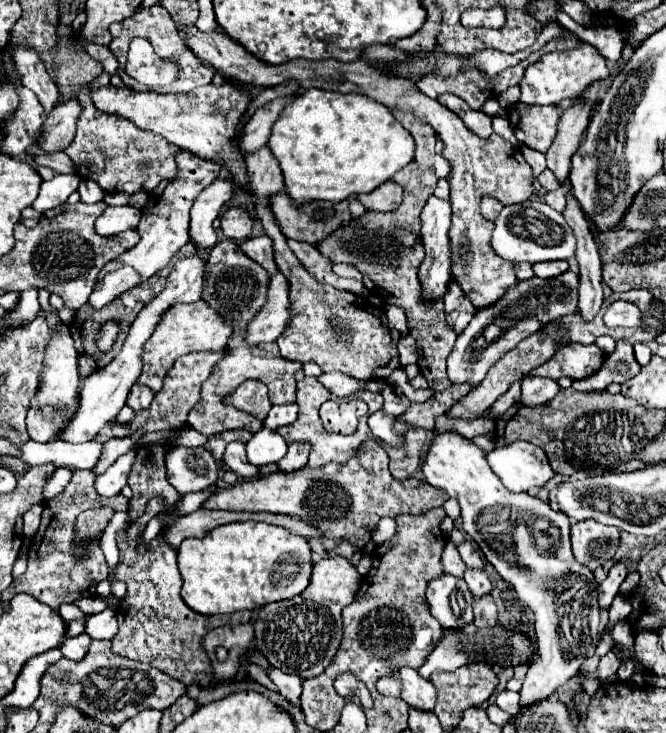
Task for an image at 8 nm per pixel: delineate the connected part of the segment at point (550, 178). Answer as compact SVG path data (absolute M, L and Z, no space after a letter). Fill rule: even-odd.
M550 169L544 171L538 179L540 179L540 185L544 191L556 191L560 187L560 181L554 177L554 173L550 173Z

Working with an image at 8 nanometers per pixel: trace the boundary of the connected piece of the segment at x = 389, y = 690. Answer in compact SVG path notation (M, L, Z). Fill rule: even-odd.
M382 677L376 681L376 689L378 693L382 695L388 695L388 697L400 697L402 689L400 689L400 683L392 677Z

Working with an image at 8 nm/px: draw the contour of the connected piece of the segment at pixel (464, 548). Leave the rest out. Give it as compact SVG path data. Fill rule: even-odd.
M464 541L458 545L458 553L462 557L462 561L468 565L468 567L480 567L482 569L482 557L480 553L476 553L476 547L470 543L470 541Z

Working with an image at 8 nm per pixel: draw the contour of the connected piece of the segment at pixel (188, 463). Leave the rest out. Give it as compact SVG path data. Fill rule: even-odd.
M170 447L166 451L168 483L180 493L196 493L218 481L218 465L210 451L196 447Z

